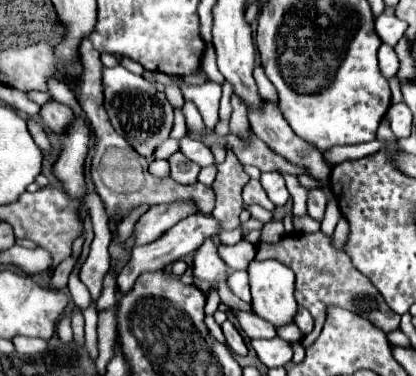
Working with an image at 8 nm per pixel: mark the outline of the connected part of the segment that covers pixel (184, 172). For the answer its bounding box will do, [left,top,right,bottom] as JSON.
[169,152,201,184]

